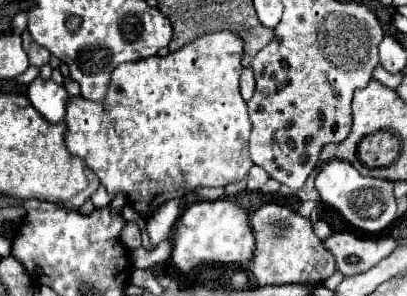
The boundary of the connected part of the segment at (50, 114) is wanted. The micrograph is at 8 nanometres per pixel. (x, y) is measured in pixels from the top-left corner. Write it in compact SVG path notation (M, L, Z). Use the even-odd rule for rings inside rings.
M36 77L28 85L28 99L48 123L64 121L66 101L70 101L70 95L66 93L64 87L56 85L52 79Z

